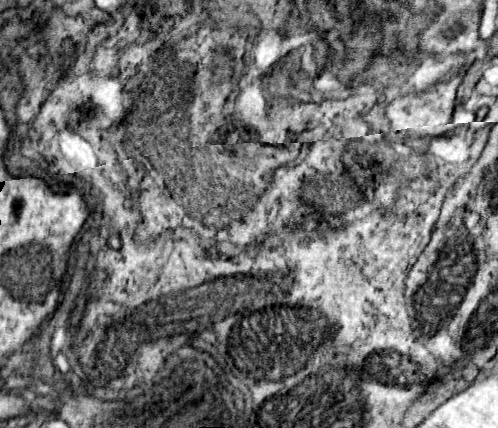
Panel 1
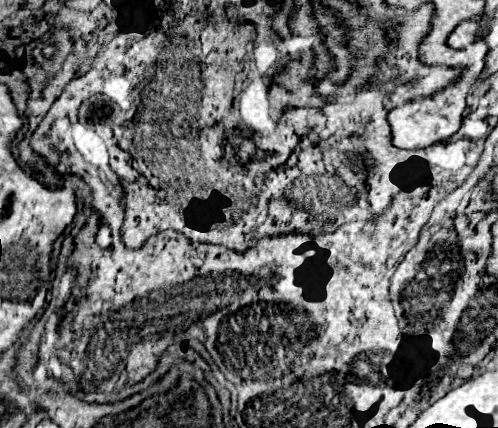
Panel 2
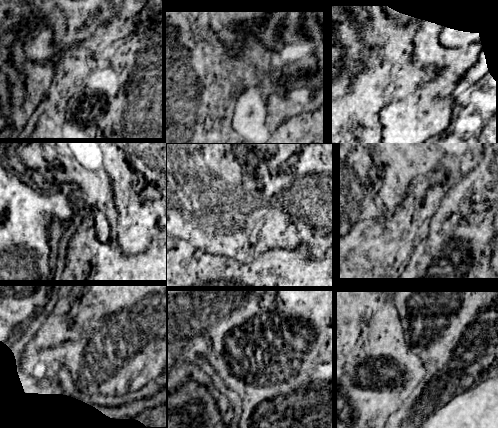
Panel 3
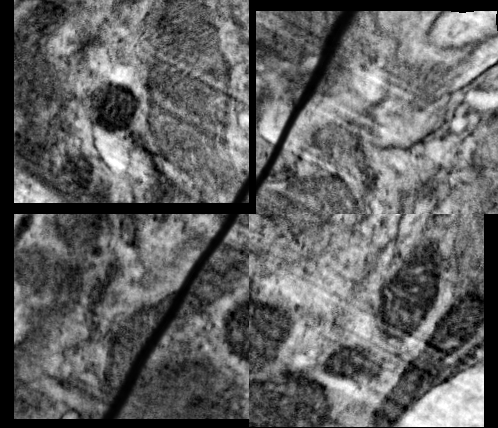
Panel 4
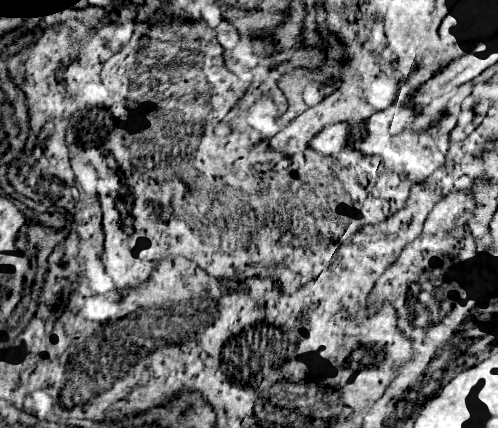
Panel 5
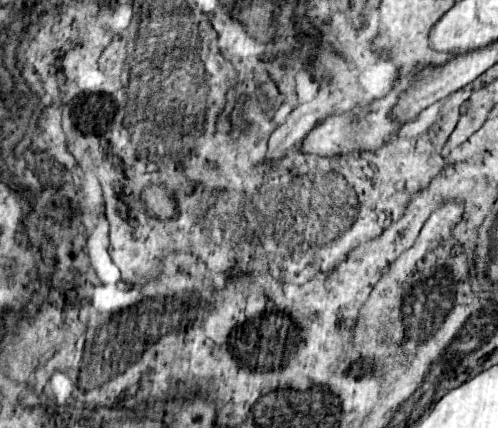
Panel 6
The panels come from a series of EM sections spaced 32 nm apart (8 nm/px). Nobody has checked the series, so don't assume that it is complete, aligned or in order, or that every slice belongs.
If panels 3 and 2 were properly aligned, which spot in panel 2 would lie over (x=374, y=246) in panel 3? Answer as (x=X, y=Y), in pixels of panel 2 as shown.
(x=361, y=251)

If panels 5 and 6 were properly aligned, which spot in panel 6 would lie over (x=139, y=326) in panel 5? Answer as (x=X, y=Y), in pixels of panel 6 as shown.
(x=146, y=314)

